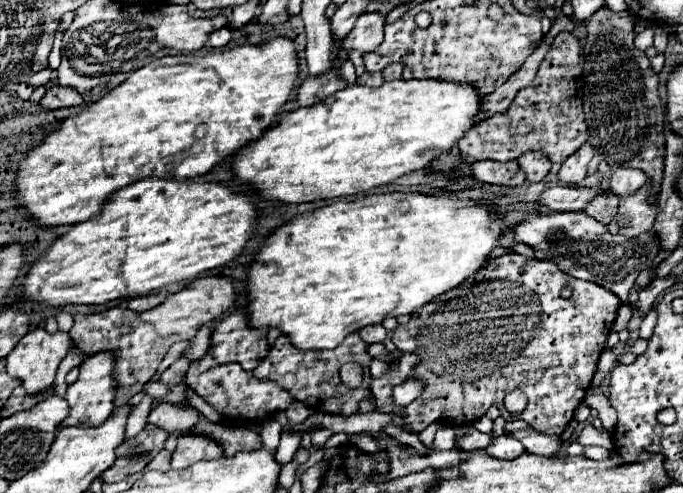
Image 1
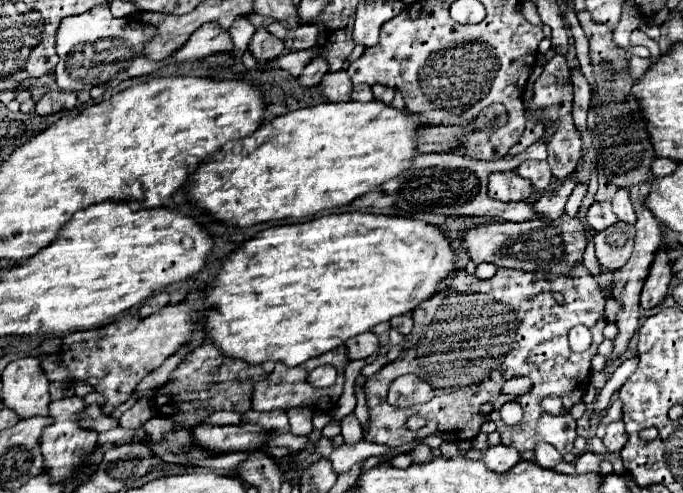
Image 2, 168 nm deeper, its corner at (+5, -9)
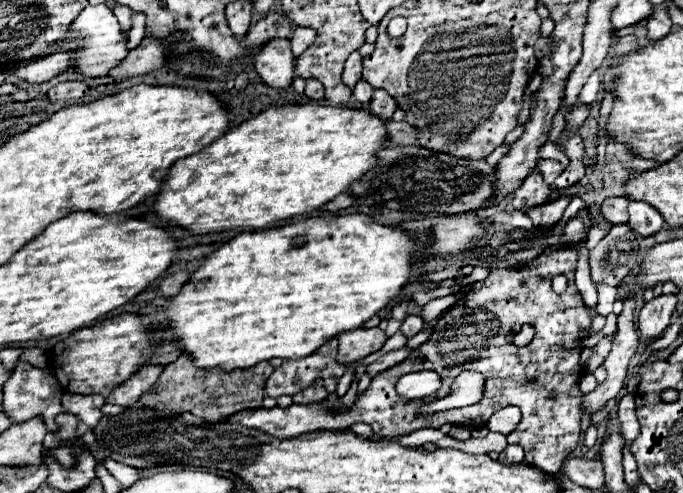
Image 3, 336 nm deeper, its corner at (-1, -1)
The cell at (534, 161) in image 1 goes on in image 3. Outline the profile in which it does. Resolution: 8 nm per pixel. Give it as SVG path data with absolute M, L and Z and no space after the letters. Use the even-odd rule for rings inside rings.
M540 160L540 162L538 162L538 170L542 172L544 182L546 182L548 186L552 186L554 180L556 180L556 178L560 176L560 172L564 170L564 166L562 166L560 162L556 162L556 160Z

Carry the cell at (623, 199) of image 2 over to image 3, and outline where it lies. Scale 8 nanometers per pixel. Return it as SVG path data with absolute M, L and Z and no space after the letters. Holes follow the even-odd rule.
M630 200L628 214L630 214L628 226L640 236L654 236L664 226L664 218L660 216L660 212L644 202Z

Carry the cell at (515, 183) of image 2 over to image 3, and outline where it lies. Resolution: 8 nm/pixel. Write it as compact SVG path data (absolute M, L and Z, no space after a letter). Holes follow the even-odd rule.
M534 170L526 180L524 184L514 192L514 208L516 210L528 210L528 208L534 208L534 206L540 206L540 204L546 204L550 200L550 194L552 190L548 188L548 184L544 184L542 176L538 170Z

